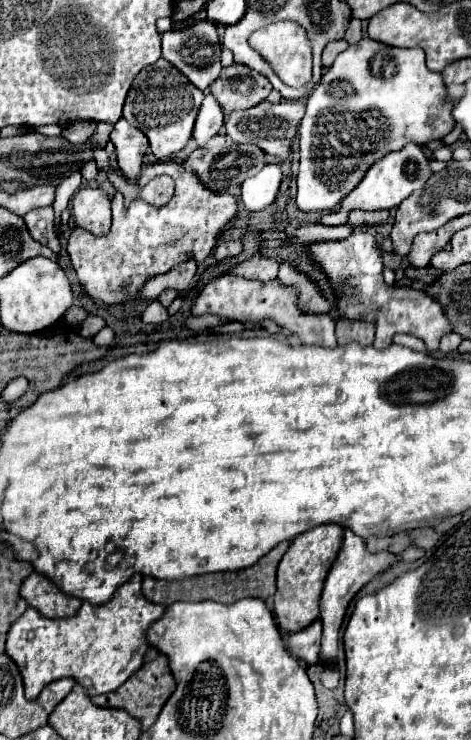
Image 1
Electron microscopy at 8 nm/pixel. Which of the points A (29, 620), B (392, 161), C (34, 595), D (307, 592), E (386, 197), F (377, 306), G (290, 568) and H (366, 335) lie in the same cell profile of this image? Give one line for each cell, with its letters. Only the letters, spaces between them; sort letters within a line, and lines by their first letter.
A
B E
C
D G
F
H

